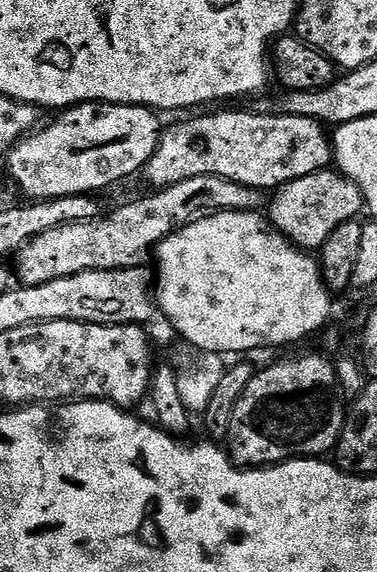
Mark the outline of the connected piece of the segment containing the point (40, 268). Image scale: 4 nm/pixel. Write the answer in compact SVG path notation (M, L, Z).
M218 175L191 177L149 194L153 195L145 195L134 203L125 203L110 215L102 213L96 219L75 221L47 229L47 233L39 233L39 237L17 250L16 282L22 287L34 287L47 285L47 281L59 281L59 277L71 277L88 271L144 267L154 258L157 246L168 235L174 235L197 219L214 215L216 211L260 212L267 203L266 196L256 187Z

